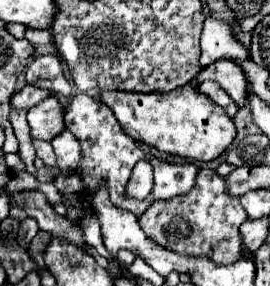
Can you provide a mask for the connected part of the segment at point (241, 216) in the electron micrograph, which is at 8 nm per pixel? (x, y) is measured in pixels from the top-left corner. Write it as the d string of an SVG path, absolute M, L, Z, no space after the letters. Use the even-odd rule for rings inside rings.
M201 169L195 179L195 187L179 197L167 201L155 201L139 217L139 225L145 235L157 245L187 257L207 257L217 265L229 265L243 257L243 245L239 227L247 219L239 197L229 195L225 177L211 169Z

